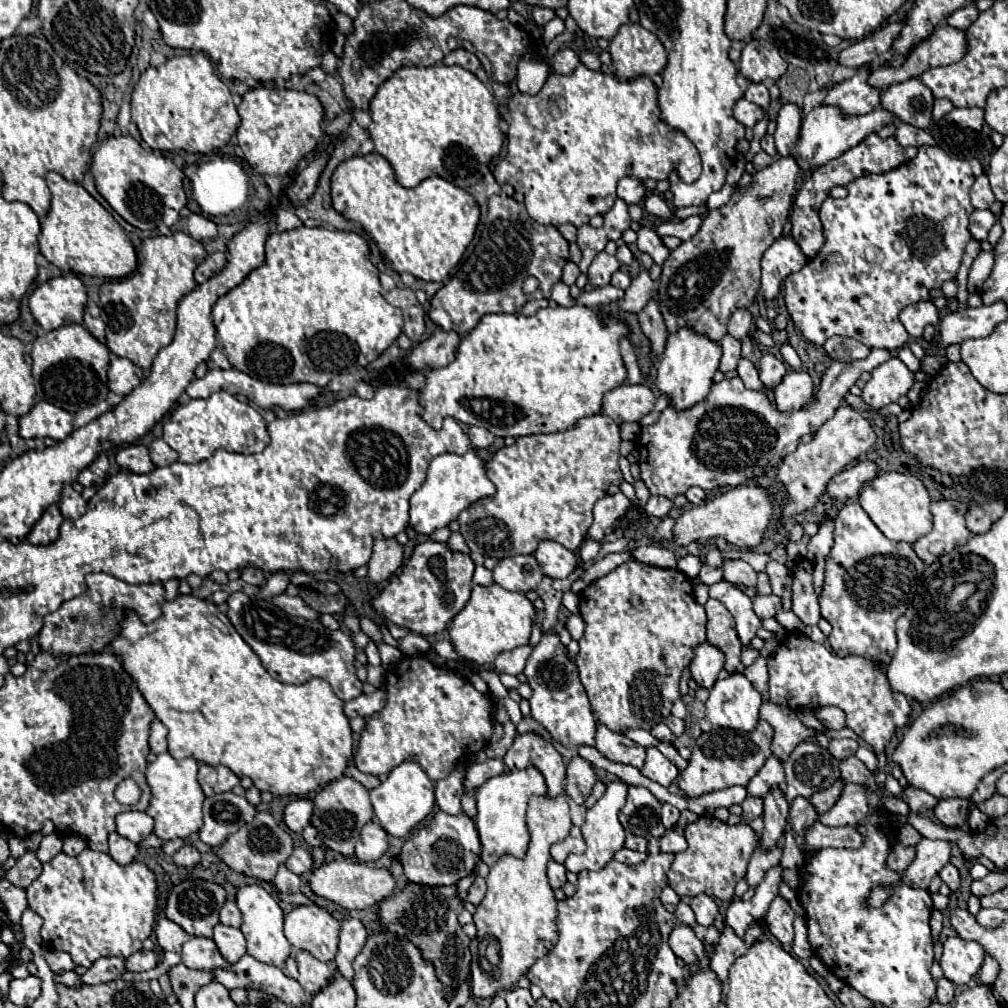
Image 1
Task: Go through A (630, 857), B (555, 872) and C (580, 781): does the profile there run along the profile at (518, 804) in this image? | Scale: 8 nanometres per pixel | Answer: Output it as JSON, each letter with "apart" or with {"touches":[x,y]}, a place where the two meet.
{"A":"apart","B":"apart","C":"apart"}

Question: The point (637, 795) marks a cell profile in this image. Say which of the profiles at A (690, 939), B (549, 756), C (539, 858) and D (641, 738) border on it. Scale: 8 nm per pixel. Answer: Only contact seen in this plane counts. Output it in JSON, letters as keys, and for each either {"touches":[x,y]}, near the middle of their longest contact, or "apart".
{"A":"apart","B":"apart","C":"apart","D":"apart"}

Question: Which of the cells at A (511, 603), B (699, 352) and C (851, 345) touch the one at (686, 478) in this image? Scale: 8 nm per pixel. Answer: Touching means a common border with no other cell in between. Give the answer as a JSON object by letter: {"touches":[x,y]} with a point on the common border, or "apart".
{"A":"apart","B":{"touches":[694,403]},"C":{"touches":[853,360]}}

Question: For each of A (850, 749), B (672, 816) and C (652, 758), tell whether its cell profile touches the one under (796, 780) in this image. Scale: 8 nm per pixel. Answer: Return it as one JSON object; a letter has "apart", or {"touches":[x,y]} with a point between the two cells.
{"A":{"touches":[832,755]},"B":"apart","C":"apart"}

